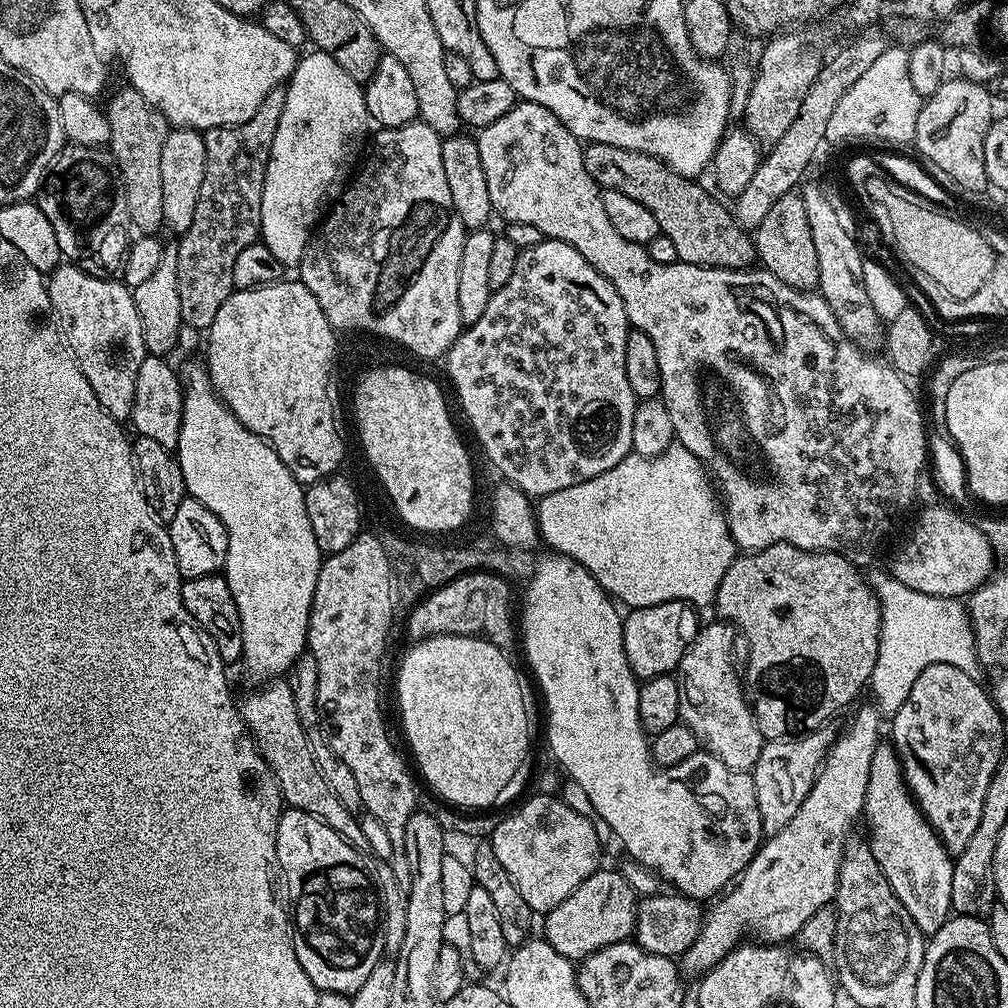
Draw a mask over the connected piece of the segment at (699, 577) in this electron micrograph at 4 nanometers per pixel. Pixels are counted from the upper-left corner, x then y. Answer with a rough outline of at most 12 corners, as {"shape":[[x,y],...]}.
{"shape":[[684,436],[540,501],[633,605],[707,601],[738,551]]}

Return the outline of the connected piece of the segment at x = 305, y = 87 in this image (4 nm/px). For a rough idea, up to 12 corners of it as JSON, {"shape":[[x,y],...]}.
{"shape":[[297,59],[260,191],[286,270],[361,163],[362,85]]}

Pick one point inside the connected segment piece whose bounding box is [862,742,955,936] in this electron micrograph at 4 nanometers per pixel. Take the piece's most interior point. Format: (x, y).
(918, 866)

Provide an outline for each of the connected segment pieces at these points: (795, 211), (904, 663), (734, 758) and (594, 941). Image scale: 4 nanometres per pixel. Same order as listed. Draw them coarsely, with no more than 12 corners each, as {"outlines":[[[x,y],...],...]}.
{"outlines":[[[791,192],[755,231],[765,269],[810,292],[822,280],[809,207]],[[865,571],[870,700],[892,726],[918,674],[977,671],[963,599]],[[712,626],[674,677],[699,755],[744,770],[758,737],[738,640]],[[601,866],[538,916],[538,940],[571,962],[629,926],[633,891]]]}

